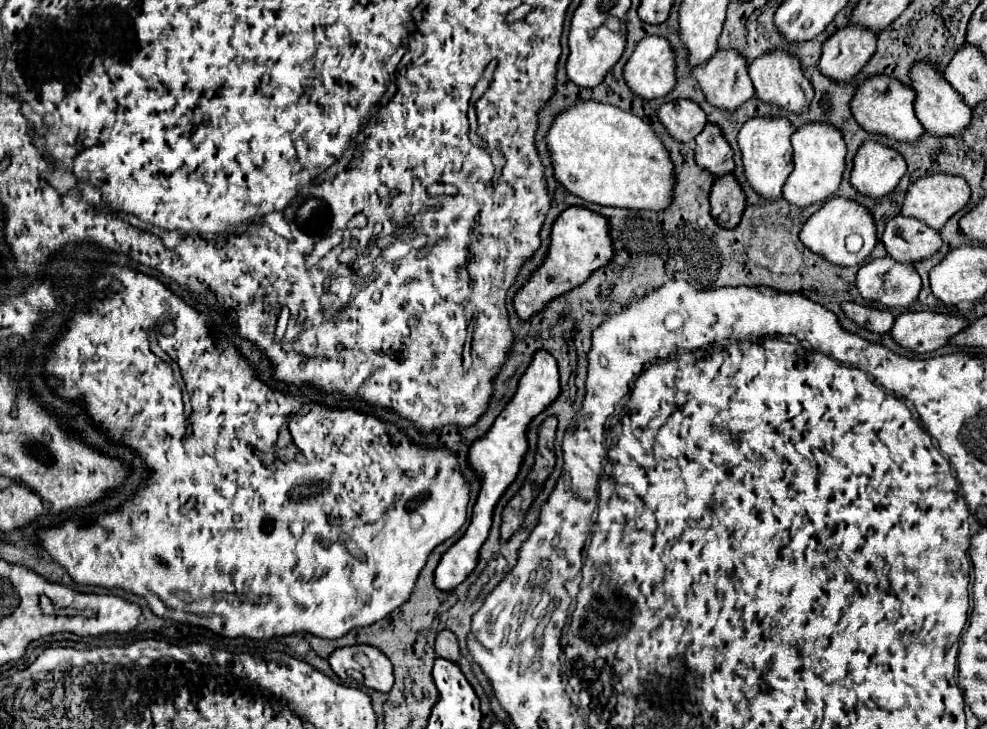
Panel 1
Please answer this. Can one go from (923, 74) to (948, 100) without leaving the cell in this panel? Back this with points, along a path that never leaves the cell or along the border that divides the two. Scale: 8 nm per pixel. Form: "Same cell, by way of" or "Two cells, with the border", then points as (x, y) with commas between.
Same cell, by way of (934, 86)

